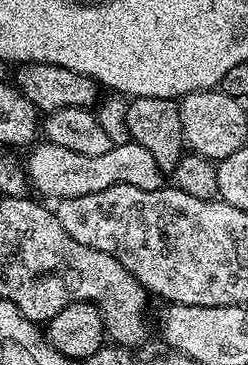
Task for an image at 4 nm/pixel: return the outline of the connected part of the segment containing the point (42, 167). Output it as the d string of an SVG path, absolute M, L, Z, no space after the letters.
M45 141L29 148L24 166L33 190L43 200L61 201L72 197L84 197L88 193L100 193L112 185L136 185L136 189L160 189L164 186L164 169L156 163L156 157L133 141L119 142L100 157L84 157L84 153L72 153L72 149L60 149L55 143Z

